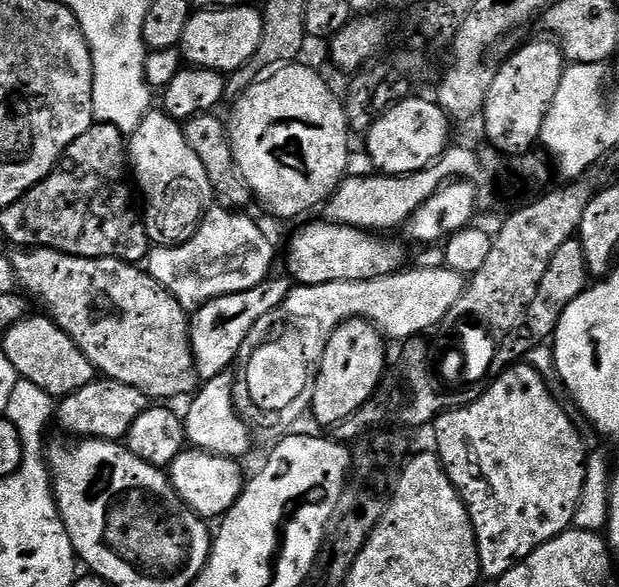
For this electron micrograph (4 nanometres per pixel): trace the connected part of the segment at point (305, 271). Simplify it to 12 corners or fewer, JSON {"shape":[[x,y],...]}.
{"shape":[[321,221],[286,251],[295,284],[368,281],[407,266],[377,234]]}

